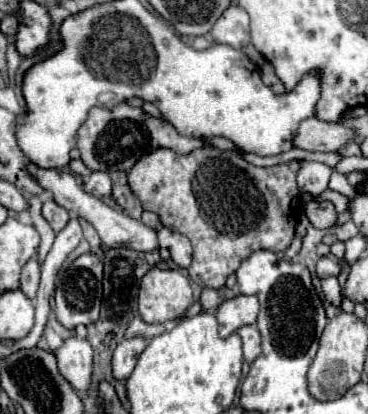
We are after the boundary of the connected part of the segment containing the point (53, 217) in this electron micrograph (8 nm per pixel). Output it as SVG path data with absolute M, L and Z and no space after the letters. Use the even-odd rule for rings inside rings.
M52 199L44 203L44 207L42 207L42 215L44 215L44 219L52 225L54 231L64 229L66 223L68 223L68 219L70 219L70 213L68 213L64 207L60 207L58 203L54 203Z

